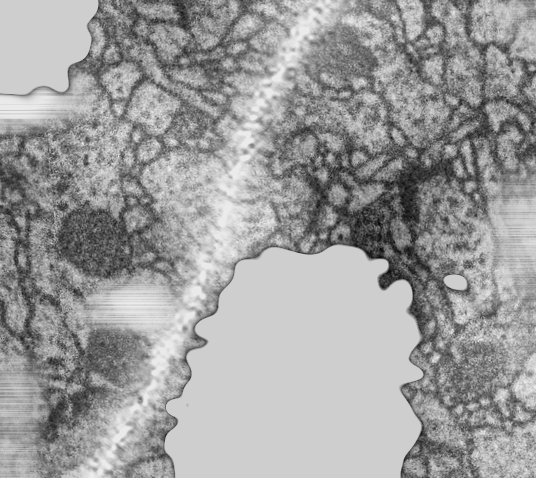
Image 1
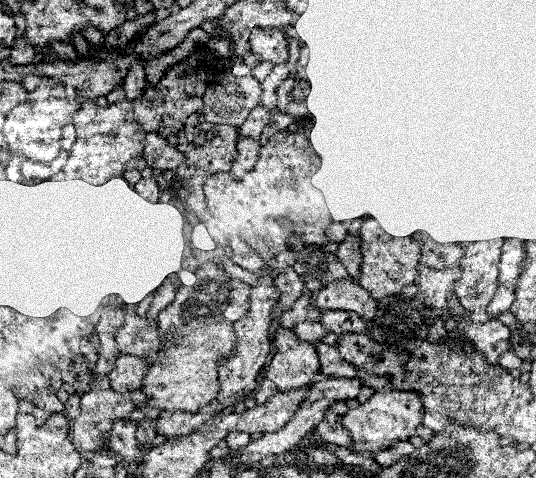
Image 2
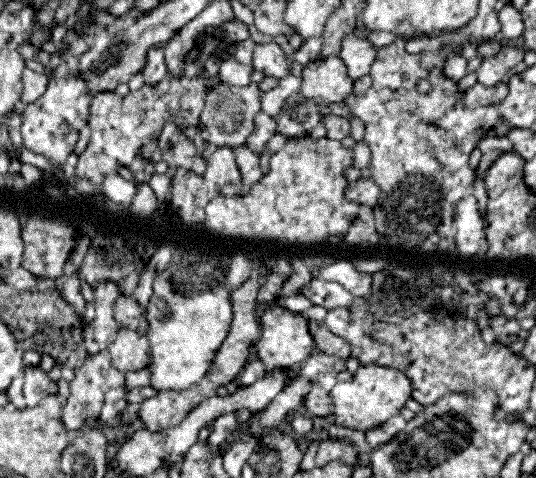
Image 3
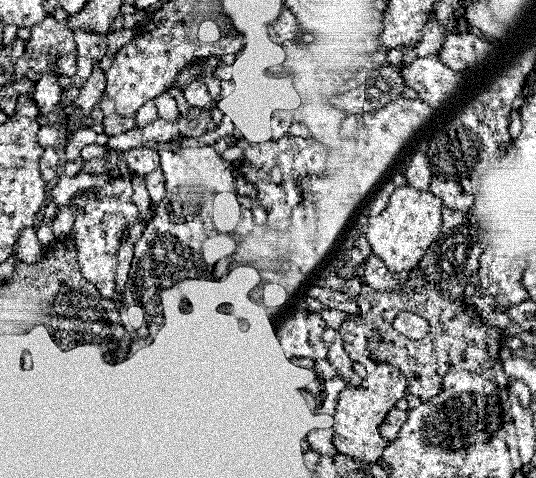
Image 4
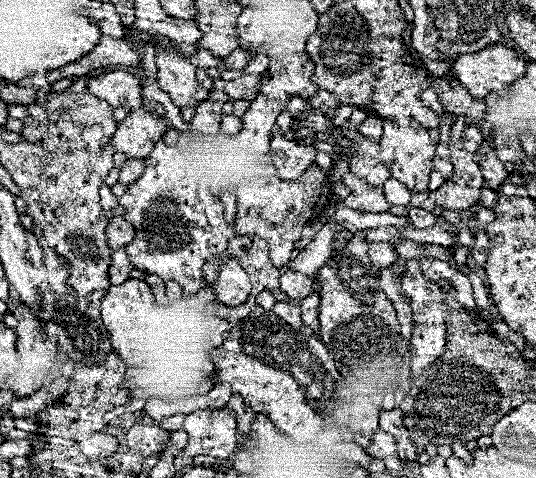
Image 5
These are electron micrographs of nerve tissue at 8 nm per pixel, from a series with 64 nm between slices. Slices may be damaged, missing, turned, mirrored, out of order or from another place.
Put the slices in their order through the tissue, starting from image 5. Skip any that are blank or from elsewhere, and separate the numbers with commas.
5, 4, 1, 3, 2

